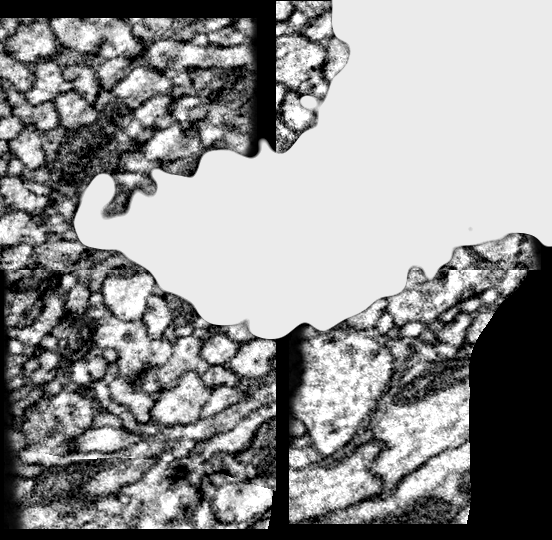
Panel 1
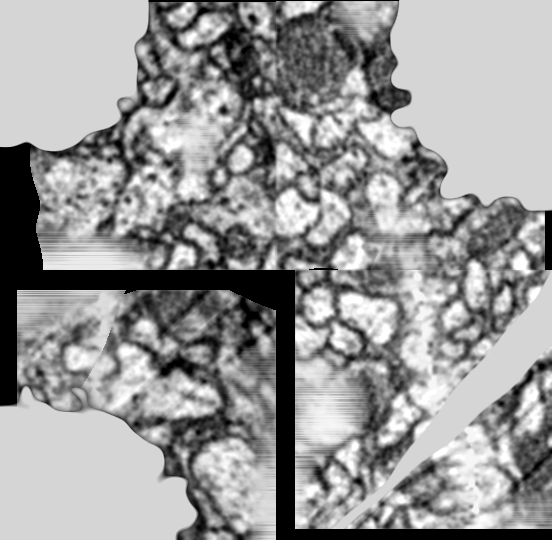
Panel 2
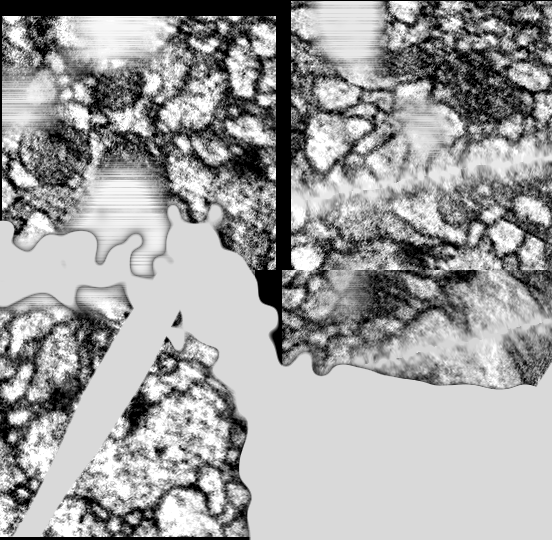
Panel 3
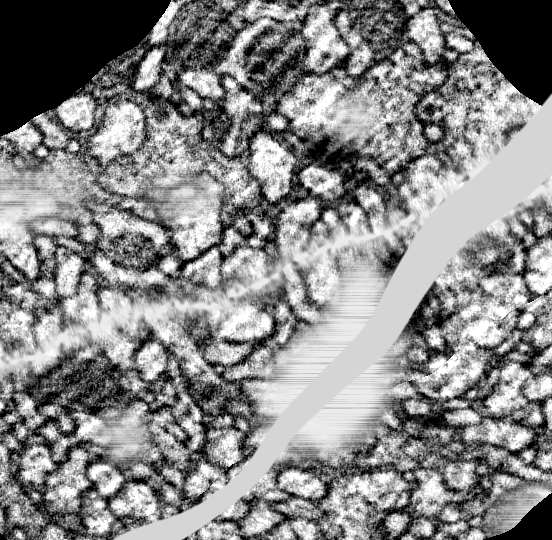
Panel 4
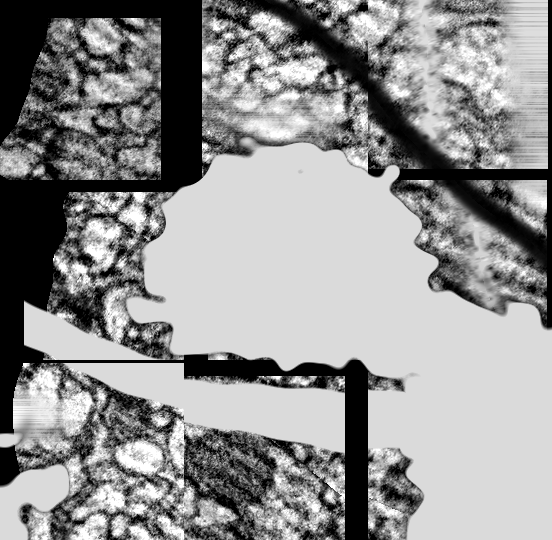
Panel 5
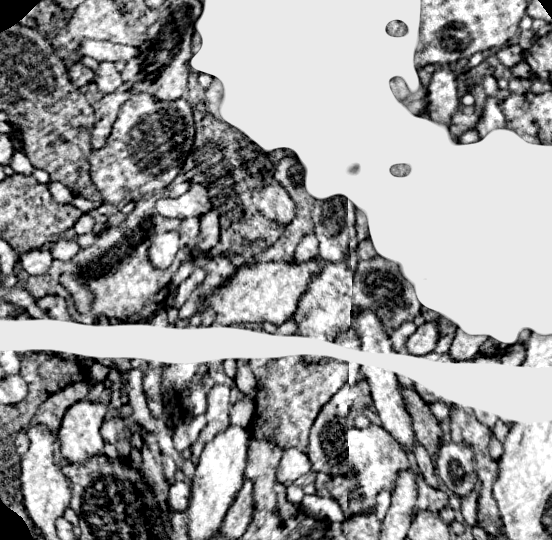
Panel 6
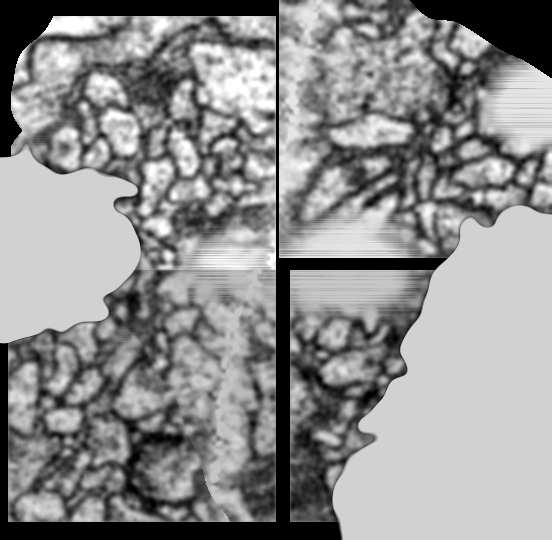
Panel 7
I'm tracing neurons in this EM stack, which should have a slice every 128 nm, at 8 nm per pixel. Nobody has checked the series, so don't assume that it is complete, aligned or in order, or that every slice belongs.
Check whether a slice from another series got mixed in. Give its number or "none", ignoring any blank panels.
6

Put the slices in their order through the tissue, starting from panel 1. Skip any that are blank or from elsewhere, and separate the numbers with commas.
1, 7, 3, 4, 5, 2

